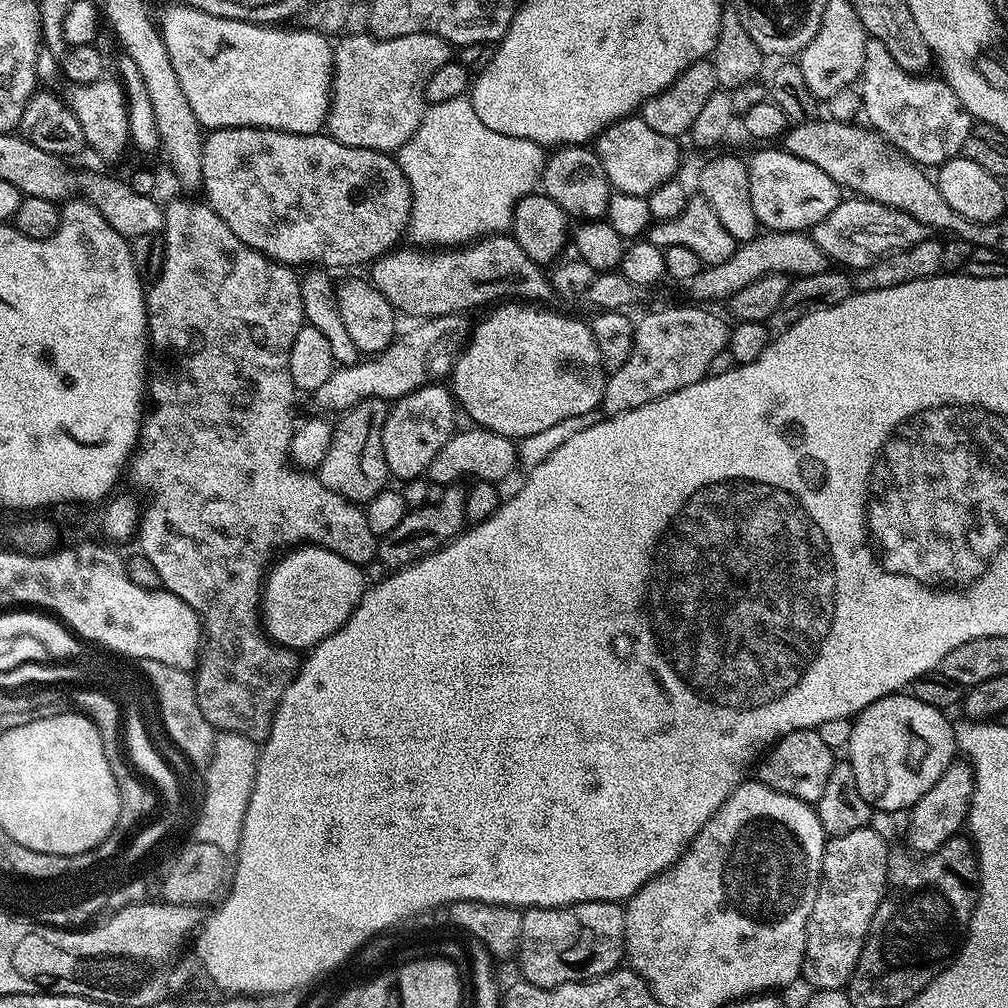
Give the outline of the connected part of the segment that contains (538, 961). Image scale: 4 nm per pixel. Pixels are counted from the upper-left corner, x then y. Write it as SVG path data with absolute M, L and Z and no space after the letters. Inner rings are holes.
M591 900L581 904L568 904L564 908L529 908L520 918L520 972L525 981L539 988L557 988L579 980L596 980L617 971L625 959L624 904L610 900Z

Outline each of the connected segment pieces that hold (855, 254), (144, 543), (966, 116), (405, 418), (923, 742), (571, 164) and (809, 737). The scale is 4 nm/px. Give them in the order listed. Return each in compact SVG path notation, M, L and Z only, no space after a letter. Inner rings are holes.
M844 198L838 206L834 206L834 210L830 210L830 214L826 214L826 218L822 218L822 222L810 229L810 235L818 250L825 252L833 265L843 266L848 270L859 270L873 262L874 256L871 256L871 252L888 254L893 250L912 248L916 243L929 239L930 229L918 222L918 218L910 218L910 214L885 204L863 198Z
M197 198L197 200L172 200L169 204L166 204L166 207L164 208L164 231L162 233L162 239L164 242L164 265L162 266L160 273L156 275L155 280L151 281L151 283L147 285L146 295L144 297L144 302L148 307L147 341L150 349L151 360L146 377L146 396L150 401L150 407L147 411L145 411L143 420L140 421L140 438L138 441L138 447L135 449L134 455L126 464L126 476L128 472L129 482L132 483L138 491L145 492L145 494L148 495L148 505L145 503L140 513L138 541L140 540L140 548L144 551L144 556L148 559L149 566L156 571L157 578L161 580L159 583L163 585L167 591L174 593L178 598L182 598L182 602L186 602L186 606L193 608L193 610L199 613L199 615L206 612L208 616L212 616L212 632L216 632L216 638L218 638L218 640L226 638L226 640L224 640L226 644L216 644L216 648L232 648L232 672L240 672L242 706L244 706L244 736L257 742L263 742L268 739L268 732L272 729L272 717L276 714L276 708L280 704L281 698L286 694L286 690L290 686L290 682L294 679L294 677L296 677L296 673L298 671L297 653L291 648L283 648L281 644L272 643L272 641L269 640L264 634L260 618L260 593L262 591L262 581L266 575L266 569L273 563L274 557L281 550L288 550L293 546L299 546L302 544L319 544L320 547L330 550L334 554L338 554L342 558L354 561L354 563L362 566L377 559L376 545L378 543L378 537L375 536L370 530L370 522L366 522L364 508L361 507L357 501L348 500L342 494L338 494L334 490L330 490L330 486L326 486L322 483L319 475L313 474L311 471L302 468L297 468L290 459L290 453L292 451L292 436L298 427L298 419L296 420L296 396L298 397L298 390L290 378L290 346L294 346L294 337L298 334L298 330L304 327L306 323L304 319L304 307L302 306L302 290L300 289L301 277L299 275L295 276L295 274L292 273L295 271L293 271L289 265L279 264L277 260L271 260L271 258L264 256L258 250L254 250L250 246L246 246L246 244L239 240L237 236L232 233L230 228L222 222L222 218L218 218L218 214L214 214L212 207L200 198Z
M871 38L866 42L864 71L862 83L859 85L860 92L864 95L863 119L881 136L886 137L894 147L899 148L904 155L921 166L939 166L961 155L974 123L972 115L966 110L966 106L962 106L958 94L954 94L951 86L943 78L931 80L930 77L928 74L913 74L902 70L902 66L898 66L898 62L890 58L890 50L886 50L882 42Z
M425 382L410 394L395 401L388 409L388 417L382 426L382 450L388 471L395 479L397 476L397 481L403 482L423 477L430 466L430 458L434 458L434 454L438 454L438 450L442 450L442 446L446 446L446 442L453 434L454 425L452 423L456 420L456 412L458 416L458 405L453 393L445 385L444 389L440 384L443 383Z
M893 694L883 696L878 702L866 706L852 720L852 733L846 749L847 759L854 770L854 778L858 778L858 790L862 790L862 798L872 805L873 809L884 812L900 812L910 810L942 778L942 774L954 762L952 755L957 755L956 734L953 721L948 721L941 709L926 706L926 702L918 702L911 694Z
M565 144L547 153L539 187L562 210L577 221L603 220L608 215L612 184L604 177L604 167L591 147L583 144ZM577 216L577 217L576 217Z
M803 728L781 736L767 752L763 753L759 761L758 779L770 786L770 790L790 794L815 806L818 798L822 798L822 790L826 787L826 778L833 763L834 750L826 746L826 742L822 742L819 731L814 728Z

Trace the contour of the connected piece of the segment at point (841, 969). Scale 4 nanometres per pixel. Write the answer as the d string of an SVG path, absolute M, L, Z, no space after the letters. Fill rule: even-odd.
M869 826L853 830L851 834L833 836L825 843L820 885L814 898L814 910L810 910L810 918L806 926L806 950L804 951L803 979L809 980L816 990L843 989L852 976L854 966L864 949L864 939L872 925L874 914L880 901L886 895L890 884L888 875L888 858L890 847L875 832L875 827Z

